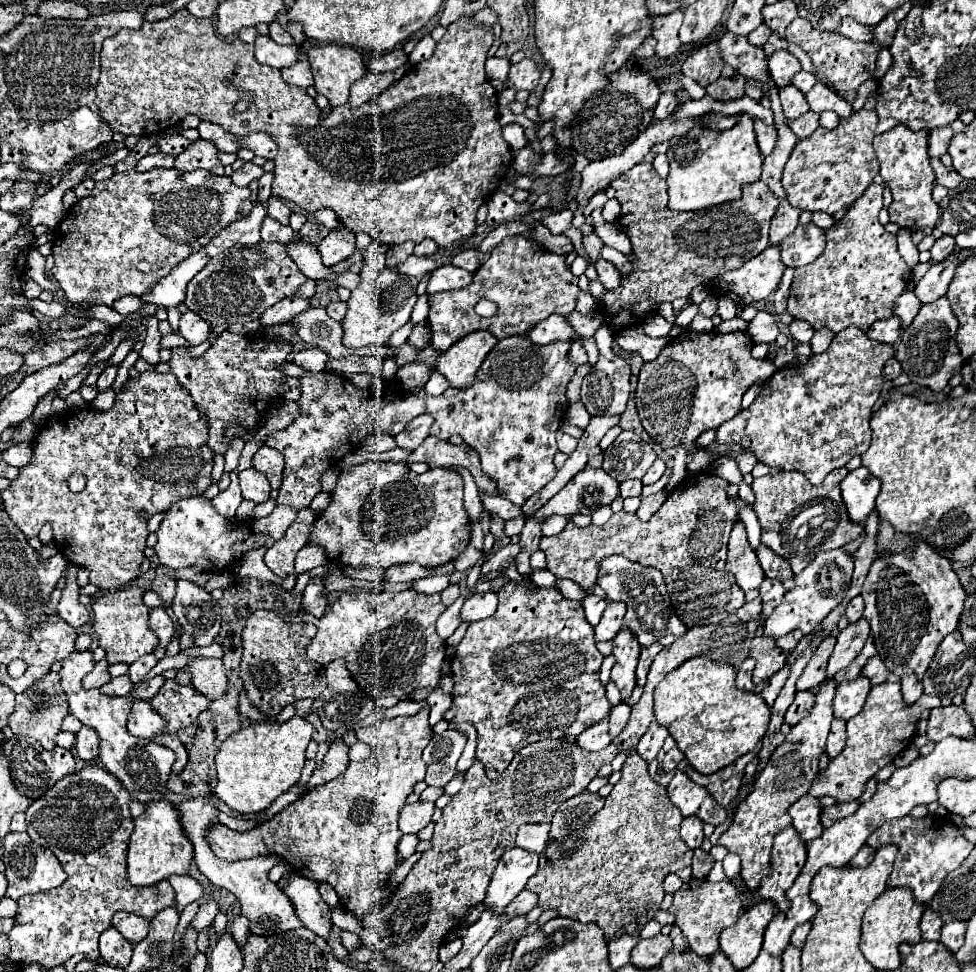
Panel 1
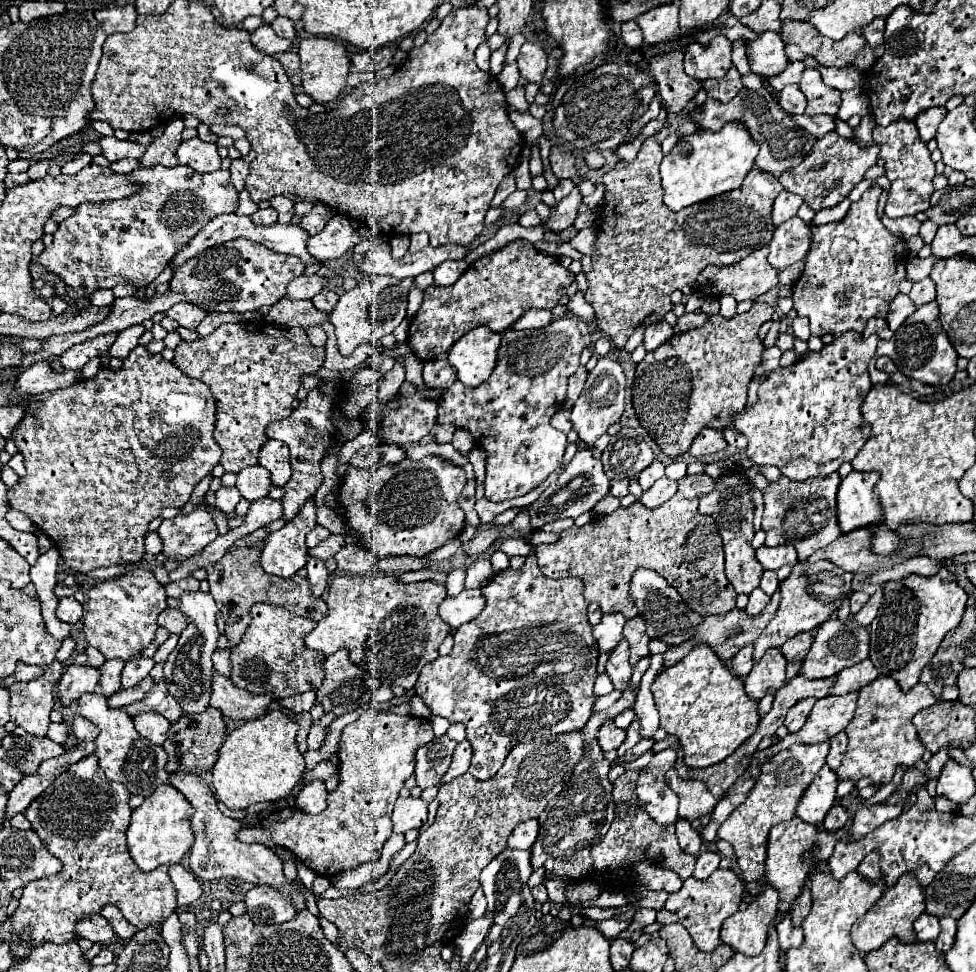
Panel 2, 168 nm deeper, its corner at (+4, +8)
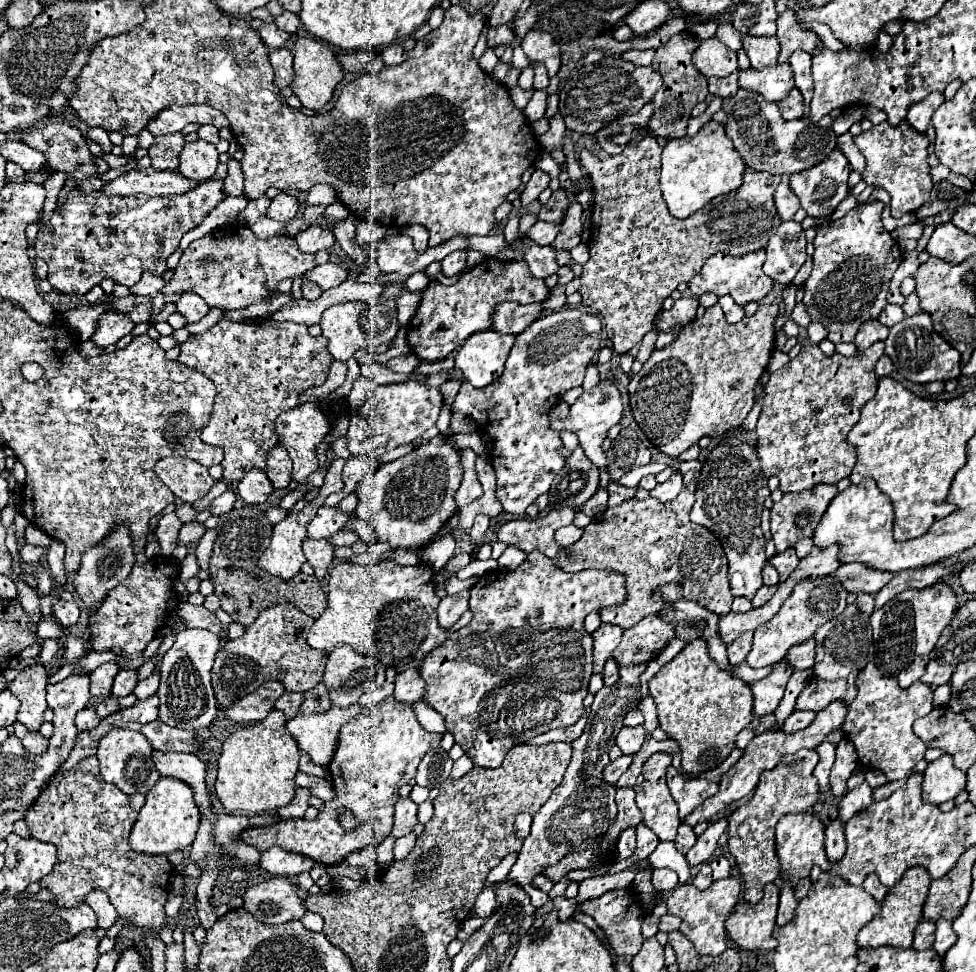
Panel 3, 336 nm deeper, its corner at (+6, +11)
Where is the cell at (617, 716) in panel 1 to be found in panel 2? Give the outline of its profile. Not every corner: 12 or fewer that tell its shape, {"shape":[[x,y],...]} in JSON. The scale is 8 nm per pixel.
{"shape":[[634,709],[614,717],[614,725],[628,729],[636,717]]}

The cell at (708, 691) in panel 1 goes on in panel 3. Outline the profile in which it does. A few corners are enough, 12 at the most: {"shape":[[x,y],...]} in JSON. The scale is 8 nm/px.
{"shape":[[702,638],[648,682],[686,774],[720,766],[752,690]]}

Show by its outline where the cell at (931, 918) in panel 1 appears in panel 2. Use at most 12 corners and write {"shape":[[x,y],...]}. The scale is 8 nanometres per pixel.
{"shape":[[922,913],[914,921],[918,941],[934,941],[940,933],[936,915]]}

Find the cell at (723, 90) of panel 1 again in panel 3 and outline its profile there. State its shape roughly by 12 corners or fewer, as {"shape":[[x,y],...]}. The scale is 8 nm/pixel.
{"shape":[[738,72],[708,78],[712,96],[728,98],[738,92]]}

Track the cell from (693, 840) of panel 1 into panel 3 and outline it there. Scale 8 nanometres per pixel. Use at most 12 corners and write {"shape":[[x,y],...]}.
{"shape":[[682,822],[674,844],[686,852],[696,844],[696,834]]}

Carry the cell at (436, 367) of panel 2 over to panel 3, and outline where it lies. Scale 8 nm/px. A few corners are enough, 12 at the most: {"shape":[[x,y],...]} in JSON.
{"shape":[[450,380],[442,384],[444,402],[452,404],[458,390],[460,380]]}

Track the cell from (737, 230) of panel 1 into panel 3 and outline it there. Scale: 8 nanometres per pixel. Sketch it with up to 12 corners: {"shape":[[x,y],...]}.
{"shape":[[656,138],[580,152],[594,188],[582,304],[614,352],[718,254],[780,226],[768,172],[692,218],[660,192]]}

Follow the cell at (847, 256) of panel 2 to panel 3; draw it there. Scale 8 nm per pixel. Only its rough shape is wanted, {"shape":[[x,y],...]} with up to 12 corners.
{"shape":[[882,202],[814,238],[804,304],[834,344],[886,306],[902,262]]}

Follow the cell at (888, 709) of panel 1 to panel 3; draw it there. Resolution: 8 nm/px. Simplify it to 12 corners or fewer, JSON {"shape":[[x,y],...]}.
{"shape":[[874,662],[842,730],[860,766],[906,778],[926,744],[912,722],[932,710],[930,686],[904,690]]}

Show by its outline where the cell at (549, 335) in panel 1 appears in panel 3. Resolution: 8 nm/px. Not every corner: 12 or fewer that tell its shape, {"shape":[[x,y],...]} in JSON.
{"shape":[[502,302],[492,330],[520,334],[542,312],[540,304]]}

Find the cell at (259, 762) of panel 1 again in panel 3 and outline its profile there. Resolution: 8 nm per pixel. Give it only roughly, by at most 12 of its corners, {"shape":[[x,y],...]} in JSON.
{"shape":[[286,718],[236,730],[216,796],[234,814],[288,806],[300,750]]}

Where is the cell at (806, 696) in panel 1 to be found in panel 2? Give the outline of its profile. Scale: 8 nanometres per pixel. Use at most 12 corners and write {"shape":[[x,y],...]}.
{"shape":[[814,697],[798,701],[788,709],[784,725],[790,733],[804,725]]}

